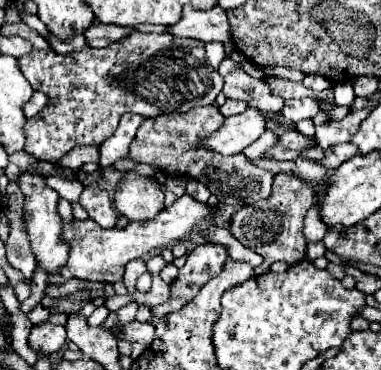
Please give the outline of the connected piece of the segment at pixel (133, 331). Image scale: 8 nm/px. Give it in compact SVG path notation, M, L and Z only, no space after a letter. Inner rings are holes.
M134 320L134 322L128 322L128 324L124 326L124 336L122 336L122 340L128 340L128 342L140 342L142 346L148 348L148 346L152 346L154 332L156 332L156 328L154 328L152 322L142 324L142 322Z

